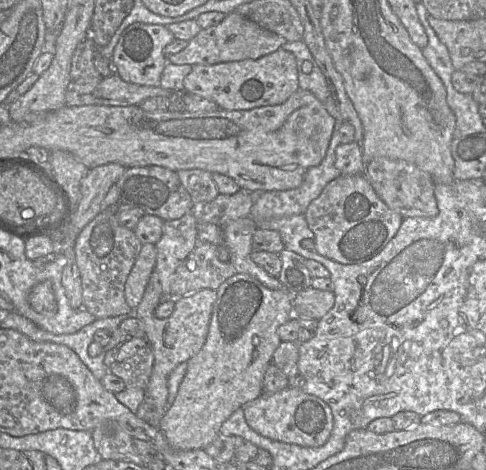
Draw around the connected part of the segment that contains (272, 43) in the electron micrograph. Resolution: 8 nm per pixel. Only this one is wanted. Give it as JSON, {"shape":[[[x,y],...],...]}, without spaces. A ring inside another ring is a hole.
{"shape":[[[234,11],[226,14],[219,24],[201,29],[196,36],[188,41],[183,50],[169,55],[167,60],[176,65],[212,65],[222,62],[257,59],[282,48],[282,45],[286,42],[285,38],[261,28],[255,22]]]}

